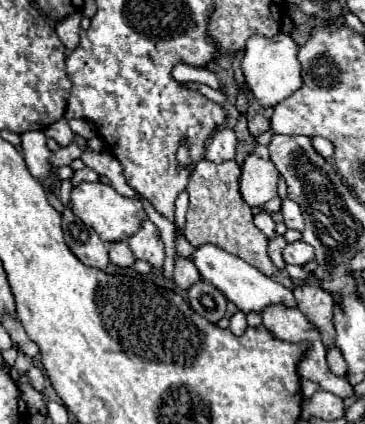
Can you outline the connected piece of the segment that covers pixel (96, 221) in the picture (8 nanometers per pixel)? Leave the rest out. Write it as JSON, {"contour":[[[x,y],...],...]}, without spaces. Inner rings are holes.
{"contour":[[[80,183],[72,189],[70,195],[70,207],[72,213],[82,219],[88,227],[92,227],[102,241],[116,241],[116,239],[128,239],[132,233],[136,233],[136,227],[144,221],[144,207],[140,199],[128,199],[122,197],[112,189],[112,185],[104,183]]]}

